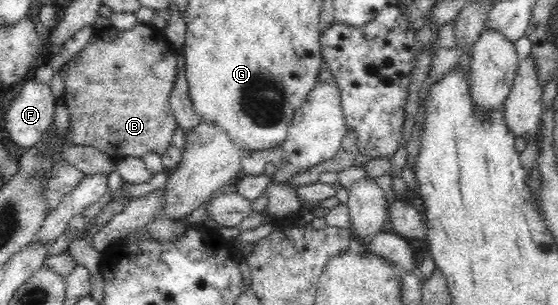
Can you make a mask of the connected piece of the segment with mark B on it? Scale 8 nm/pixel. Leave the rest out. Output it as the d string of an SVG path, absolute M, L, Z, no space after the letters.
M137 23L134 28L126 31L118 30L113 26L96 28L92 39L90 39L88 45L81 51L81 60L67 73L64 81L65 89L62 97L66 100L66 104L68 104L70 112L72 112L72 129L70 129L72 145L92 145L92 147L99 149L104 154L110 153L112 157L118 159L126 156L140 158L152 149L163 153L168 148L168 143L172 141L173 131L177 126L174 110L172 110L169 102L172 84L176 75L176 58L177 52L165 38L165 32L155 28L153 25Z

